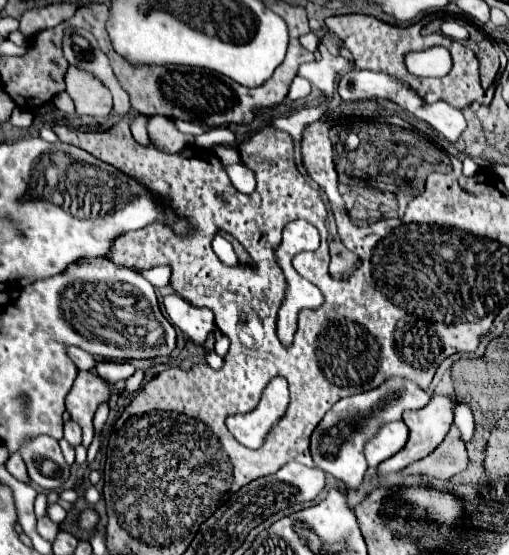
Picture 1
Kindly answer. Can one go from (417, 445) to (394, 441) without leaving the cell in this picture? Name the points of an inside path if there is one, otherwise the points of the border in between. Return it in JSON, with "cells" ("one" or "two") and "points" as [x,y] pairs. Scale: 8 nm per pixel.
{"cells":"two","points":[[377,468],[382,462],[401,452],[404,446],[406,446],[409,440],[409,428],[403,421]]}

